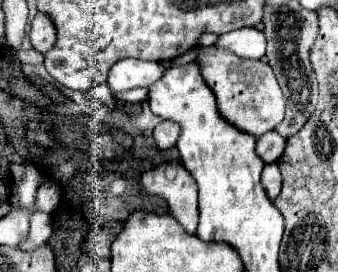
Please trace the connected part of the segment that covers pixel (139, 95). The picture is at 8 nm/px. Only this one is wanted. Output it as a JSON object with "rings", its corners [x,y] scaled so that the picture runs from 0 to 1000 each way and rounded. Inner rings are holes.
{"rings":[[[411,320],[411,327],[376,335],[376,342],[346,342],[346,364],[376,371],[376,379],[423,379],[423,371],[435,371],[435,349],[441,349],[441,320]]]}

